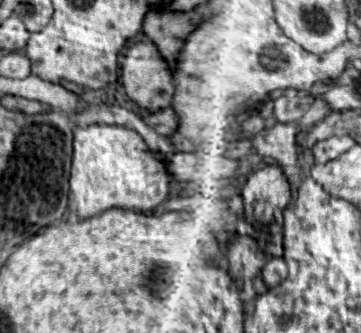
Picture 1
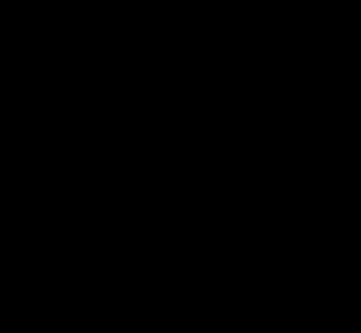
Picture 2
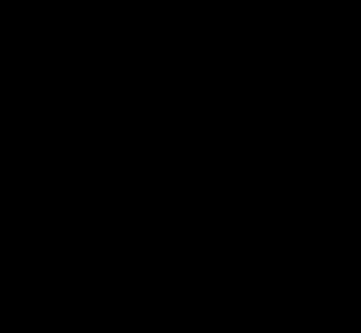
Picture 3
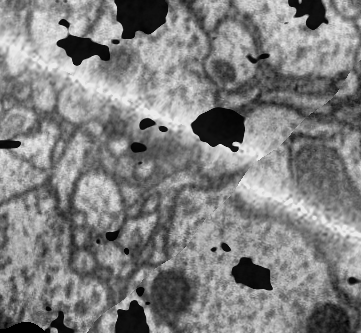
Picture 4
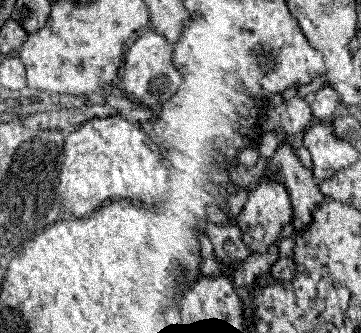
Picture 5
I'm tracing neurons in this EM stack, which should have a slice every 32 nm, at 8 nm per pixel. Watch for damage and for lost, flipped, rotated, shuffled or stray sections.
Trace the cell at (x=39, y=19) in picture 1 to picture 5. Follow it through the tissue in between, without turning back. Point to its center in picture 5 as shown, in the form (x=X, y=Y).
(x=32, y=10)

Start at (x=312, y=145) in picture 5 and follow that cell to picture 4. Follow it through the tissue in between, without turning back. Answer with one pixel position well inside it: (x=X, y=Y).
(x=36, y=148)

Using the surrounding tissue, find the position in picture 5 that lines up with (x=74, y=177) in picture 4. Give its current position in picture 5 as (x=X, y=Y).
(x=291, y=186)

